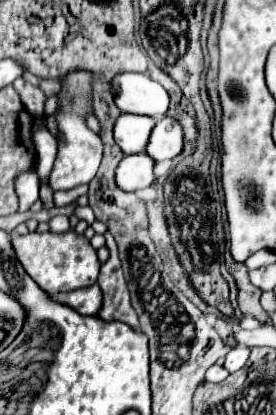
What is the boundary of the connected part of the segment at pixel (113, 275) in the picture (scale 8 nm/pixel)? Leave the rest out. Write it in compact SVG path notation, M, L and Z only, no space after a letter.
M106 232L104 238L106 238L106 248L110 250L110 258L106 264L102 264L98 276L98 286L104 292L104 302L98 316L102 320L118 320L132 328L138 328L138 316L130 304L130 294L122 276L116 242L110 232Z

